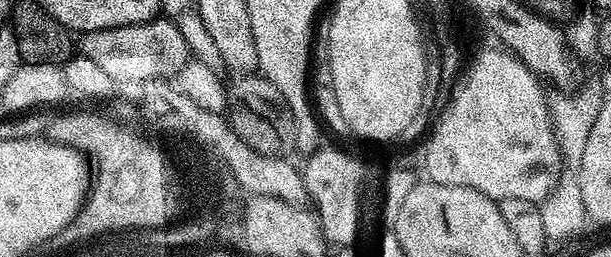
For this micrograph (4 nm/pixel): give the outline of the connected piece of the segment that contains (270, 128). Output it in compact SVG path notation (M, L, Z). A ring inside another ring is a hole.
M247 73L226 88L226 118L233 133L262 155L287 157L294 152L294 121L290 107L271 81L259 73Z

